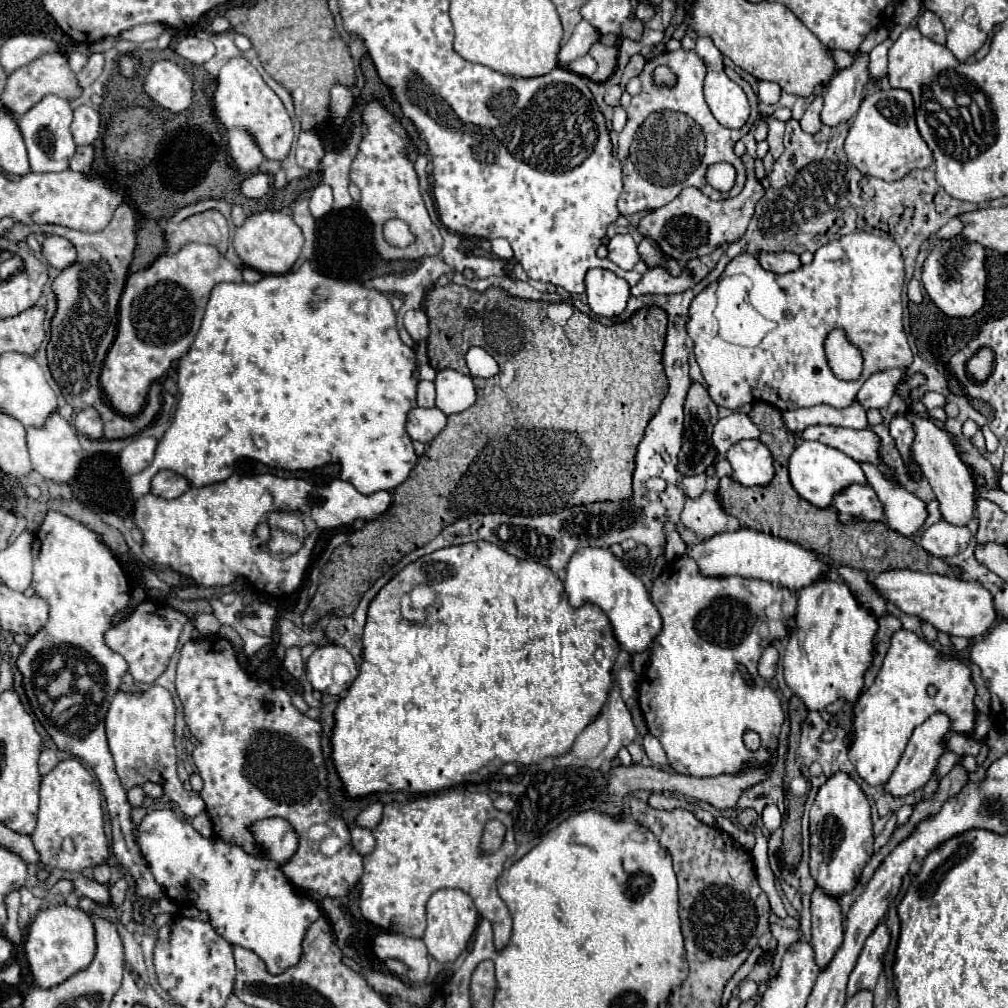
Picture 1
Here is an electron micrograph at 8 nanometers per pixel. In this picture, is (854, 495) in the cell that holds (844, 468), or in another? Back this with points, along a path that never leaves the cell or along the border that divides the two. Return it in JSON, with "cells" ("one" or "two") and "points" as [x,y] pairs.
{"cells":"two","points":[[833,505],[835,496],[844,492],[849,486],[853,486],[853,484],[866,486],[867,483]]}

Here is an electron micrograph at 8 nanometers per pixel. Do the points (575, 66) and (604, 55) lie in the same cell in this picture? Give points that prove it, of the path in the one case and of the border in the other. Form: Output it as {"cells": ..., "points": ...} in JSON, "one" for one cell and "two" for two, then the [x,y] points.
{"cells":"two","points":[[589,53],[595,59],[595,62],[597,62],[597,71],[590,77],[589,80]]}

